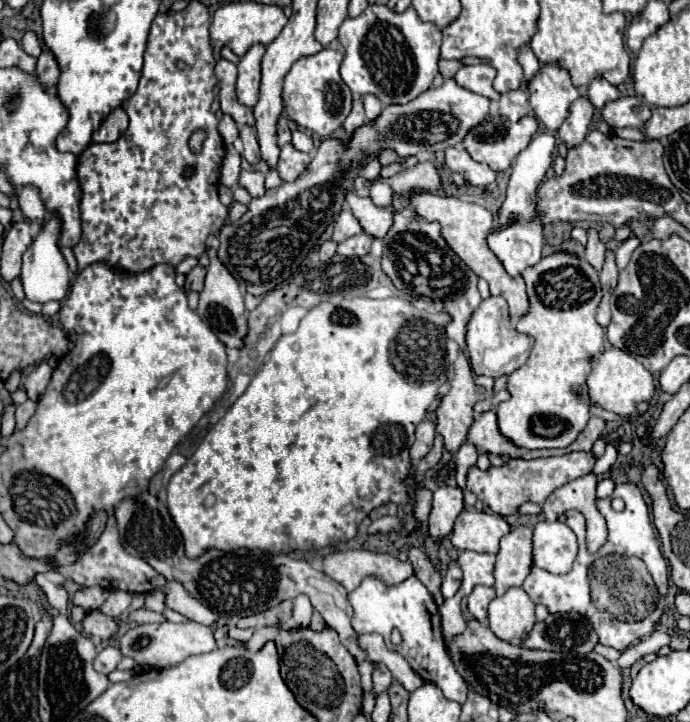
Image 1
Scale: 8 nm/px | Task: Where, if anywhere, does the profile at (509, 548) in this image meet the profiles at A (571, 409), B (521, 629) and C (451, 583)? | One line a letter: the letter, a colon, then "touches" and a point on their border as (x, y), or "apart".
A: apart
B: touches (508, 589)
C: apart

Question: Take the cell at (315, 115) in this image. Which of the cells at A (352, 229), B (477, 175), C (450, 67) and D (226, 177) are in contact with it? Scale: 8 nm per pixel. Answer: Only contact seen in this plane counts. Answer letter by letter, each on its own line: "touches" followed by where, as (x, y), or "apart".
A: apart
B: apart
C: apart
D: apart

